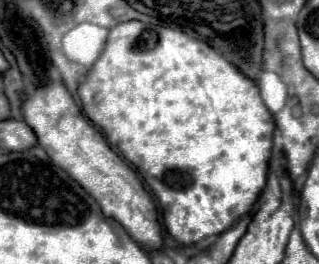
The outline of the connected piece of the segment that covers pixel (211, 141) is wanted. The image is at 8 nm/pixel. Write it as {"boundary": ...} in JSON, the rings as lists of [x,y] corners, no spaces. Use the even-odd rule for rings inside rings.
{"boundary":[[[138,20],[122,22],[122,24],[118,24],[118,26],[114,26],[110,30],[102,56],[94,62],[92,70],[86,74],[86,80],[78,86],[78,96],[80,96],[80,102],[82,102],[82,108],[84,108],[86,116],[104,130],[104,134],[108,136],[110,146],[120,150],[122,156],[126,160],[130,160],[140,170],[146,184],[154,190],[154,194],[158,196],[160,208],[162,208],[164,224],[166,224],[168,232],[180,244],[190,246],[190,244],[200,242],[202,238],[216,236],[216,234],[222,234],[224,230],[228,230],[240,216],[250,212],[250,208],[258,200],[262,188],[266,186],[268,158],[272,154],[272,136],[270,136],[270,132],[274,132],[272,116],[270,116],[268,108],[264,106],[264,102],[260,98],[258,86],[250,78],[242,76],[242,72],[238,72],[238,68],[234,68],[234,64],[230,64],[222,54],[218,54],[204,40],[196,40],[196,38],[188,36],[186,32],[174,30],[174,28],[168,28],[168,26],[150,26],[150,24],[144,24],[144,22],[138,22]]]}

